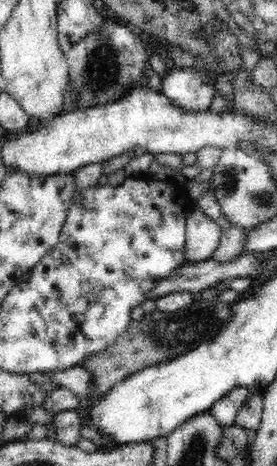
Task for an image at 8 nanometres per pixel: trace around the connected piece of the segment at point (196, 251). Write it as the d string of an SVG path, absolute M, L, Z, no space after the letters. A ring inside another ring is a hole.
M196 204L190 207L186 219L185 261L205 262L217 250L223 231L214 220L208 218Z

